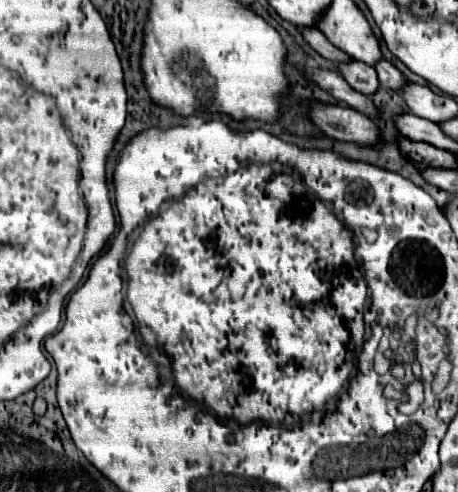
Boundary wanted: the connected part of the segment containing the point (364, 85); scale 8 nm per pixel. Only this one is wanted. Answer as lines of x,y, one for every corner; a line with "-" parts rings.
353,60
349,64
341,64
337,70
343,74
343,78
349,82
351,88
355,88
357,92
361,92
365,96
375,94
377,88
379,88
377,72
371,66
363,64
363,62

